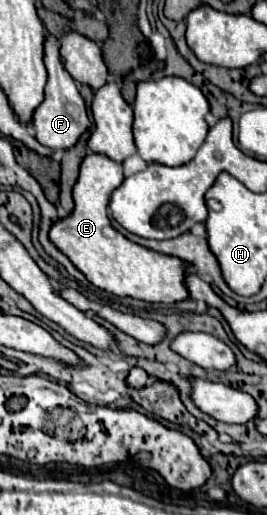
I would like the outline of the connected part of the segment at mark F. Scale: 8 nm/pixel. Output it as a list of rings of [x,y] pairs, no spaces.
[[[45,33],[43,51],[45,51],[45,67],[47,67],[49,77],[47,77],[47,85],[45,85],[45,99],[31,115],[31,127],[35,129],[35,139],[43,147],[69,149],[77,143],[81,133],[85,133],[89,127],[87,109],[85,109],[85,103],[77,91],[73,77],[63,67],[63,59],[59,55],[59,39],[53,37],[51,33]]]

